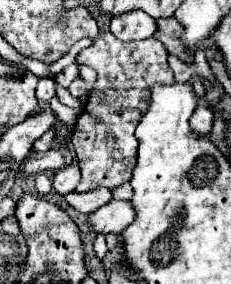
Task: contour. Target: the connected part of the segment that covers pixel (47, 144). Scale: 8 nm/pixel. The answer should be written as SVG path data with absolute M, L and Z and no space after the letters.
M50 129L48 133L44 133L44 135L34 143L34 151L36 151L36 153L44 153L44 151L48 151L48 149L52 147L52 143L54 143L54 131Z

